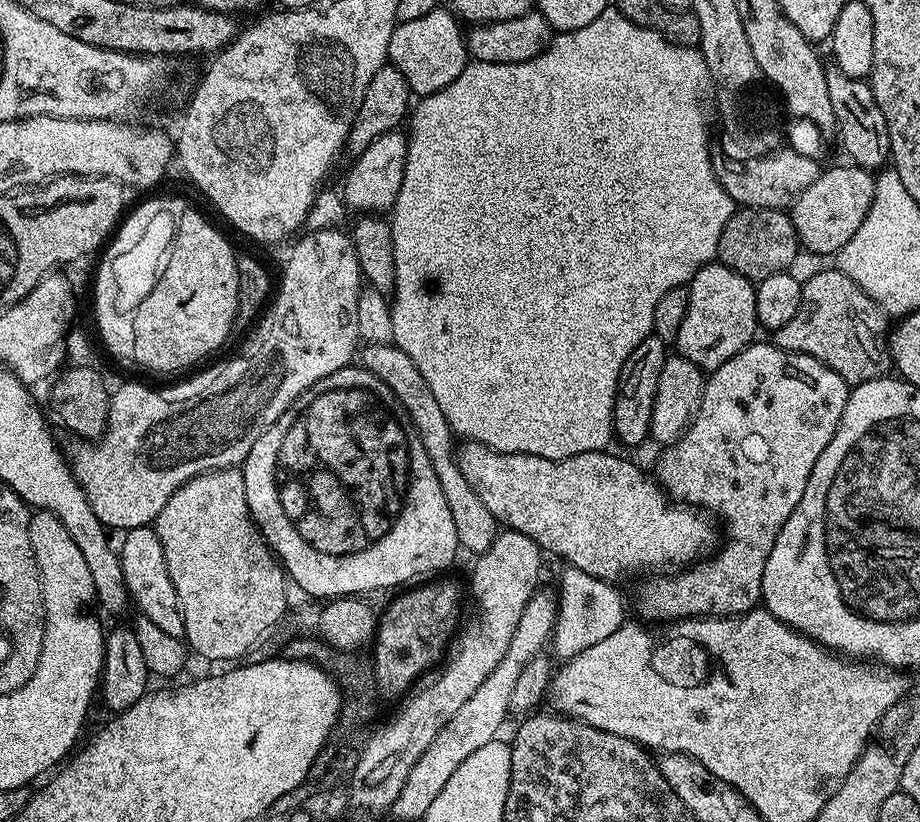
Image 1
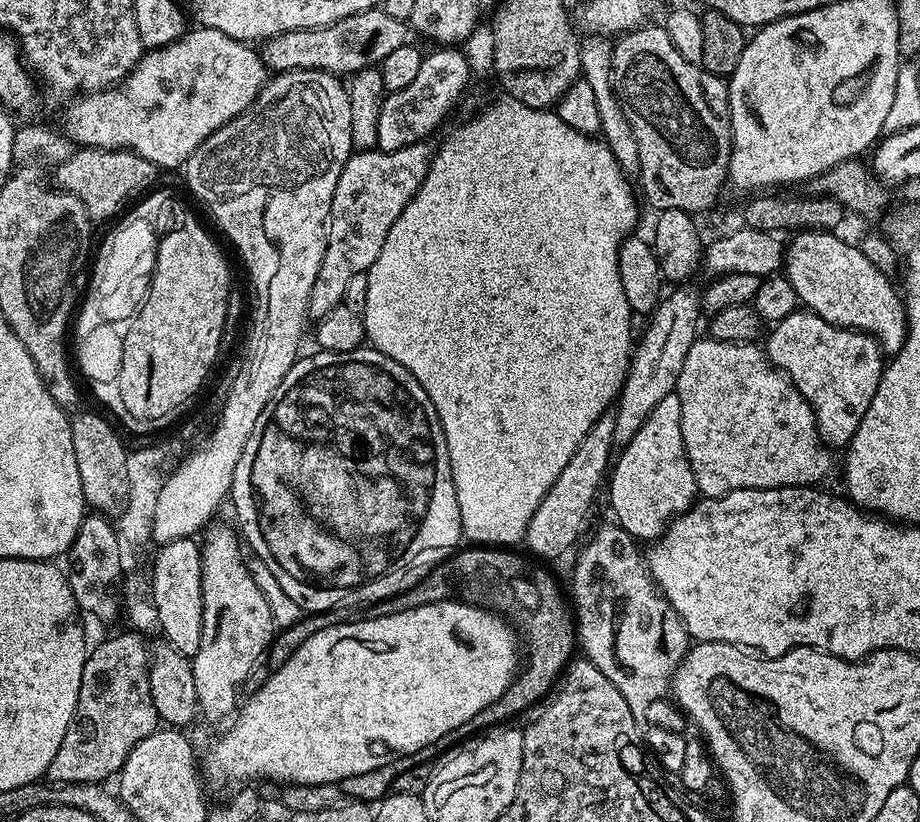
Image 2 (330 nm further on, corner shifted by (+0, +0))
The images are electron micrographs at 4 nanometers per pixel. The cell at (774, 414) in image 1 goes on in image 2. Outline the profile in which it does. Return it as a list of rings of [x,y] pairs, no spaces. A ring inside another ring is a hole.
[[[807,310],[791,312],[786,318],[771,325],[770,331],[772,333],[768,336],[768,344],[766,343],[768,361],[791,380],[802,398],[808,400],[808,405],[816,415],[816,429],[820,432],[821,440],[833,450],[847,449],[862,418],[866,418],[866,410],[870,410],[874,390],[878,390],[878,382],[886,367],[879,344],[866,332],[857,332],[854,328],[839,328]]]

